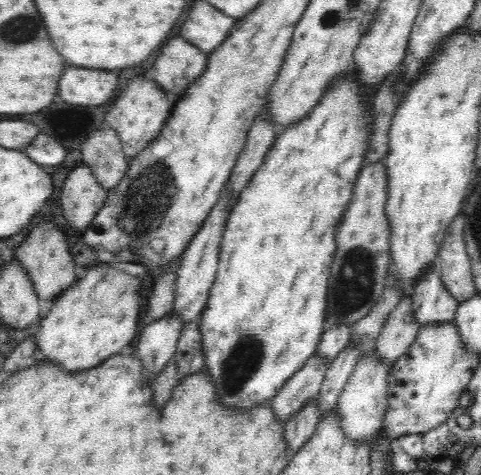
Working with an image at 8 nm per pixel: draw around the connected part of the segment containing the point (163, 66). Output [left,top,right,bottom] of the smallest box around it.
[154,36,207,96]

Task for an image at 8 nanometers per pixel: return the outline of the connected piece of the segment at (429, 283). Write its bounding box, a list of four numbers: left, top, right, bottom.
[408,261,460,326]

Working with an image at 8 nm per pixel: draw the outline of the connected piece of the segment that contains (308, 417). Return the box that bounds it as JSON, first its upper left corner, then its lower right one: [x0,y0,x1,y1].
[283,397,320,453]

